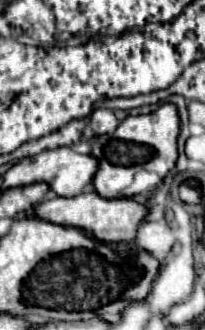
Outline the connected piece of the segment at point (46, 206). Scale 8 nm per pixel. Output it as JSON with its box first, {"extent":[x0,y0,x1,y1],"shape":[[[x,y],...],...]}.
{"extent":[33,190,147,244],"shape":[[[85,190],[79,196],[73,198],[53,198],[37,204],[33,208],[33,214],[45,222],[53,222],[67,228],[77,228],[87,232],[97,244],[117,244],[125,238],[135,238],[137,228],[141,220],[147,214],[147,208],[143,204],[137,204],[135,200],[107,200],[95,194],[93,190]]]}

